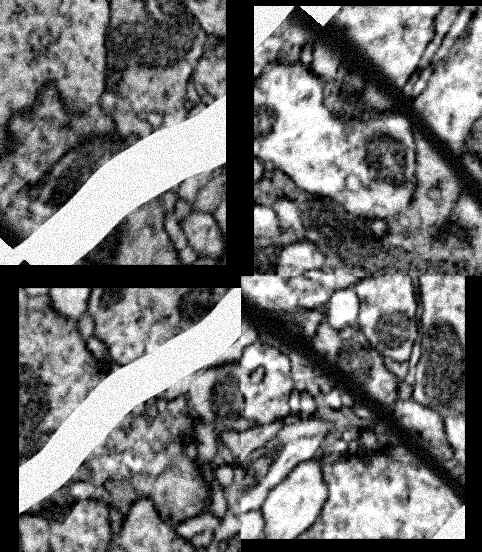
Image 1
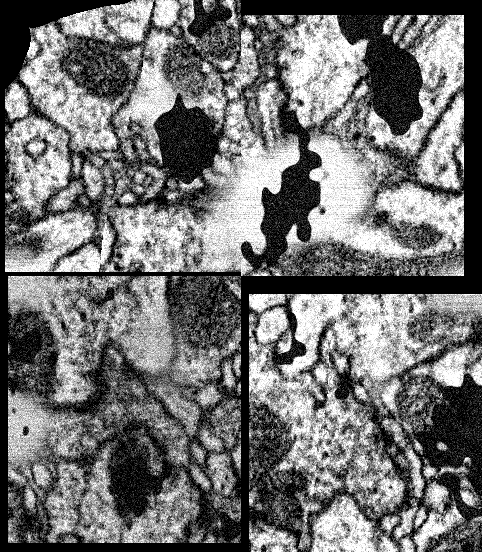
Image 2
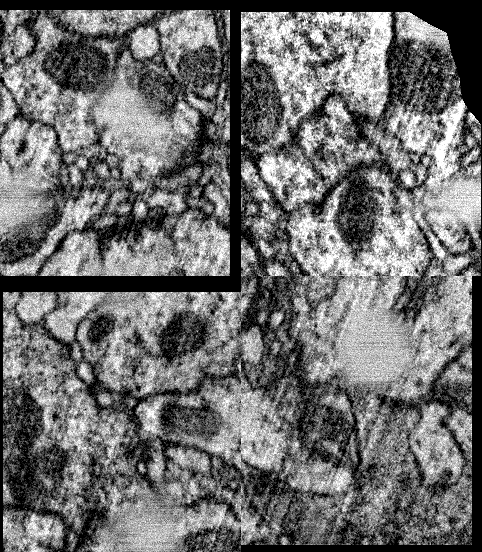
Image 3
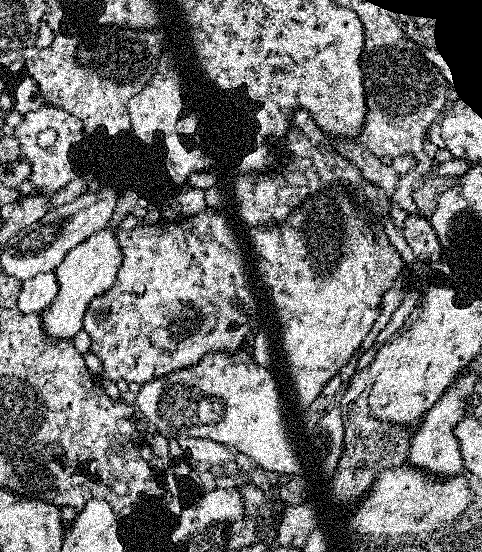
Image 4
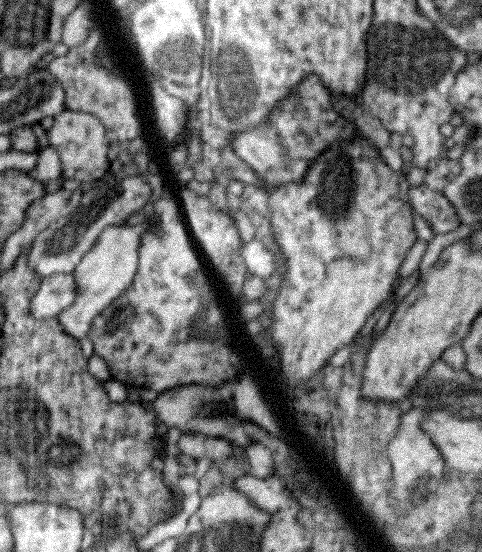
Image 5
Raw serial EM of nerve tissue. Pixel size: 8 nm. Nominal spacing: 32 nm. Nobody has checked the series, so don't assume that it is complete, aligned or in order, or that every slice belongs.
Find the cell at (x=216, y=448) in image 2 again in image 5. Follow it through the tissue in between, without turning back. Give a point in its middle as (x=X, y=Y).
(x=411, y=67)

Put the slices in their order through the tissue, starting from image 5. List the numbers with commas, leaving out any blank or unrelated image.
5, 3, 1, 4, 2

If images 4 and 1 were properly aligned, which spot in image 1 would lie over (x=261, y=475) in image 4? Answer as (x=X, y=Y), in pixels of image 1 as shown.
(x=294, y=194)

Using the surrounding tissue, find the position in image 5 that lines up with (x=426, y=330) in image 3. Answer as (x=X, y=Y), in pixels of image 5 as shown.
(x=412, y=331)

